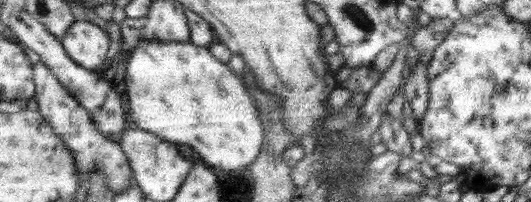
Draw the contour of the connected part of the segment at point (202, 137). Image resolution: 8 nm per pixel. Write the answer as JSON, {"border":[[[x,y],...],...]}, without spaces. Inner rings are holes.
{"border":[[[141,41],[127,61],[124,81],[131,117],[138,128],[176,145],[187,144],[199,153],[203,163],[233,171],[233,175],[249,169],[258,159],[265,137],[258,107],[246,90],[242,76],[233,72],[228,63],[210,55],[207,46],[199,47],[190,41]]]}

